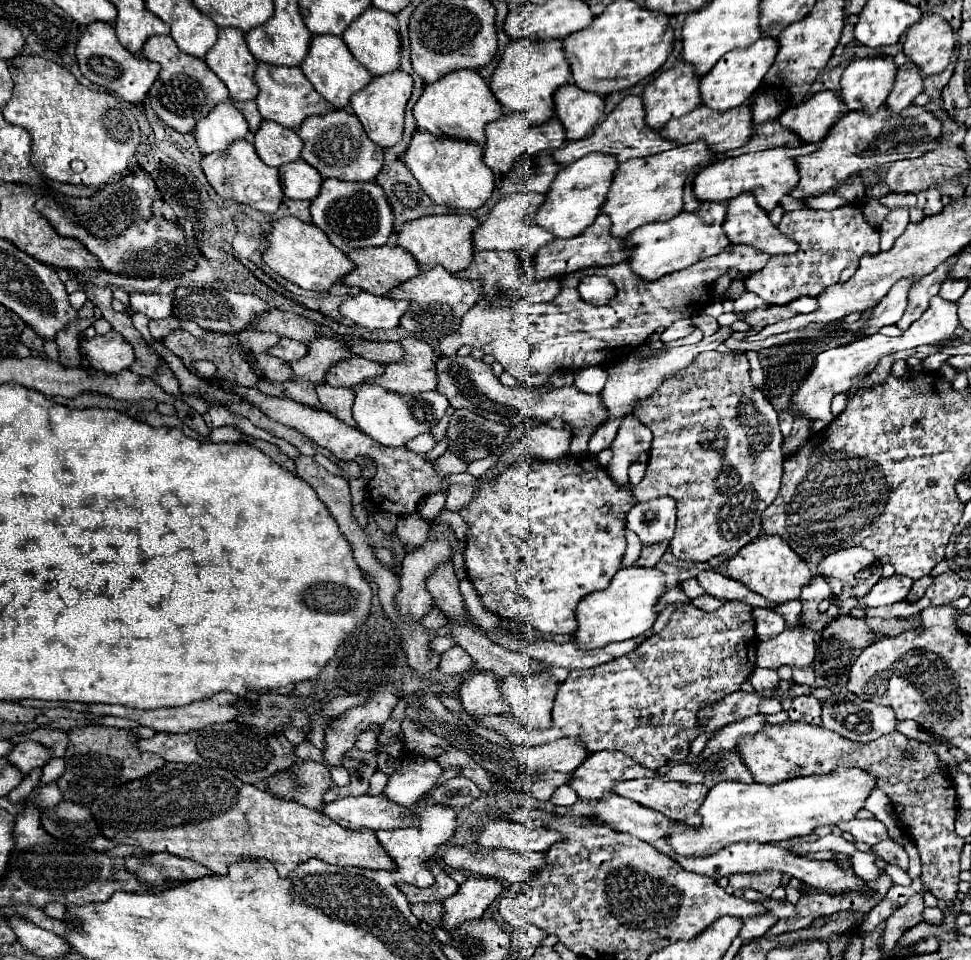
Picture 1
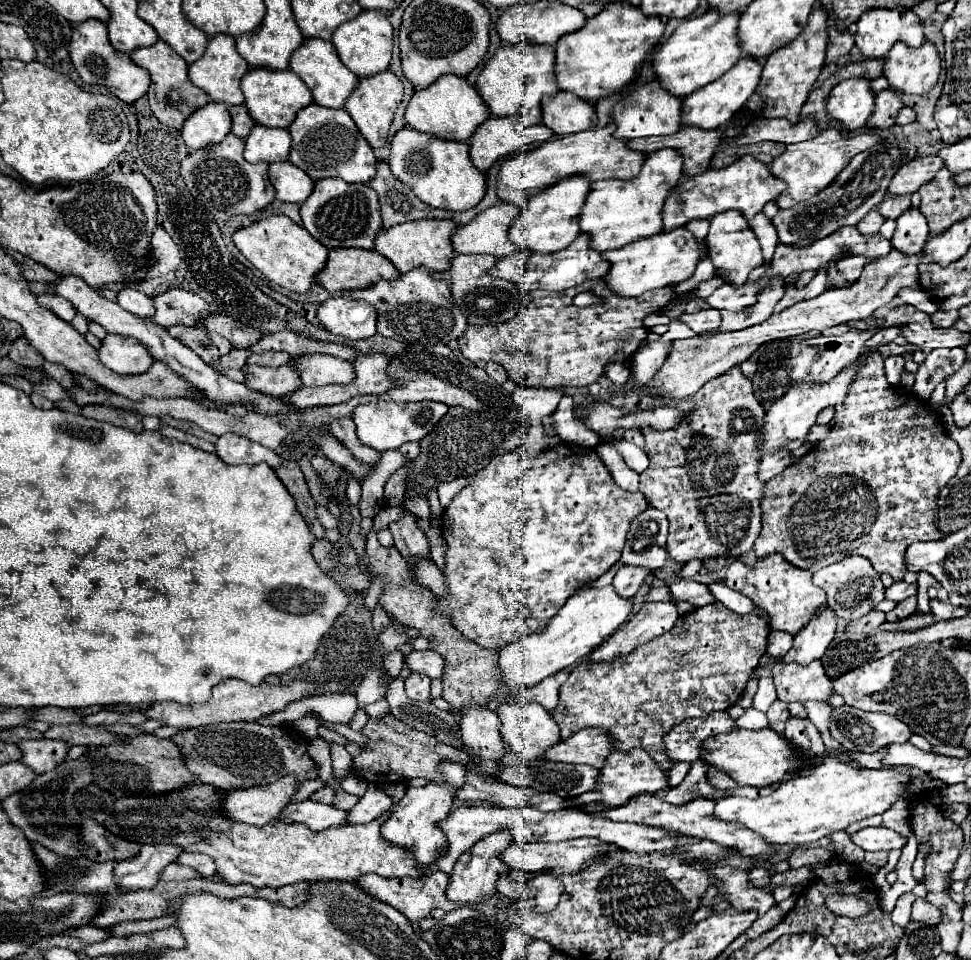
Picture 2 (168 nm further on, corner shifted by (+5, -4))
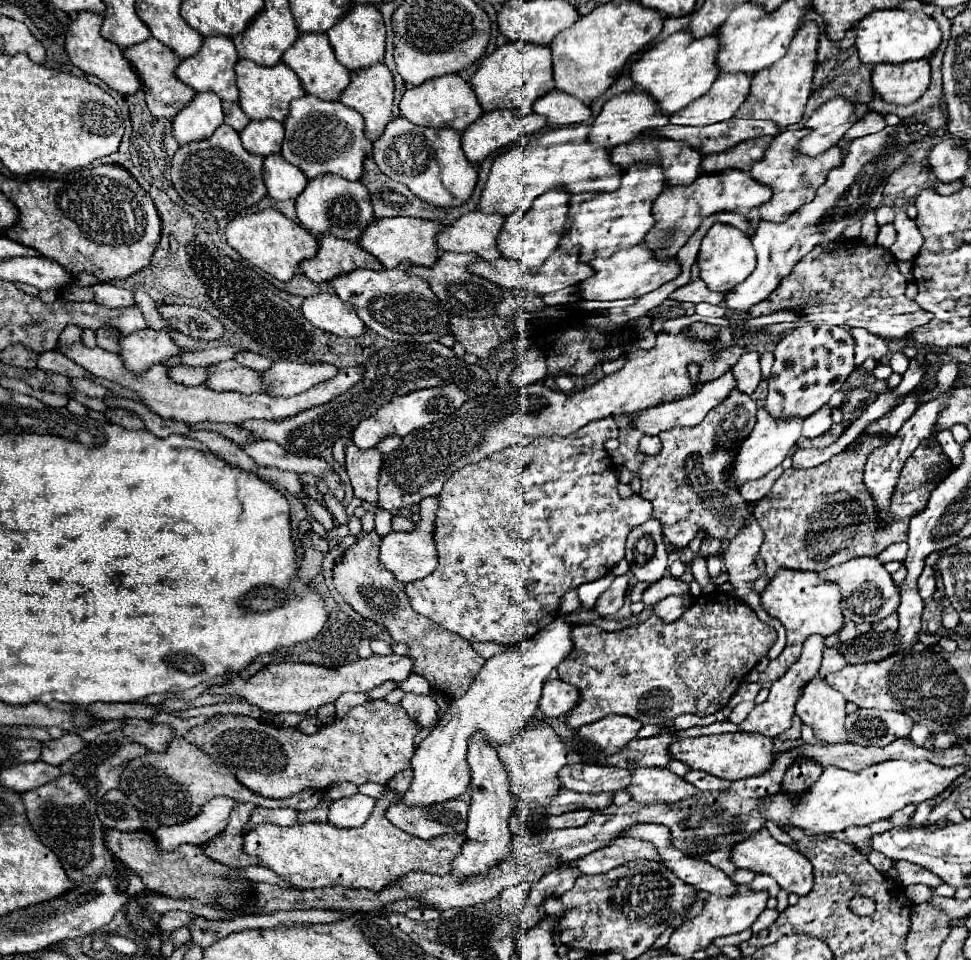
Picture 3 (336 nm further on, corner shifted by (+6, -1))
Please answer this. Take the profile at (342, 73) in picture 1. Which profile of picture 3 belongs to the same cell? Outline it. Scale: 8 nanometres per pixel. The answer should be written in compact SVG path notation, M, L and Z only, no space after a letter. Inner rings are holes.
M299 34L295 44L285 52L283 62L299 76L305 92L321 100L339 100L341 92L349 86L349 70L337 62L327 34Z

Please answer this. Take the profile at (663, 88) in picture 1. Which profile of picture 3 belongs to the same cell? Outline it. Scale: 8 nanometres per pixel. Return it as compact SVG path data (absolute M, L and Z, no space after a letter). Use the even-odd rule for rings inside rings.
M623 92L619 96L613 96L611 100L605 102L603 110L599 112L599 116L595 118L591 131L589 132L589 140L598 144L603 144L603 147L613 150L617 144L635 140L645 128L657 128L657 126L665 126L669 124L667 116L659 114L657 102L653 102L651 96L647 96L645 92Z

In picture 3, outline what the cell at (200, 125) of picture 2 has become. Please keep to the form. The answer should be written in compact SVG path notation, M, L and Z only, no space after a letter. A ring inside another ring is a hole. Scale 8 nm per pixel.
M197 92L173 118L173 138L183 146L209 138L223 124L221 98L215 92Z

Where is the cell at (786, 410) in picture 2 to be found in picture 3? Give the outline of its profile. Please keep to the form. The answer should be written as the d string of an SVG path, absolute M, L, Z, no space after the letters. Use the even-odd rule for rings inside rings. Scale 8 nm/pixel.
M759 408L757 424L755 424L753 432L747 436L747 440L741 444L741 448L729 468L729 476L727 476L729 488L739 488L741 484L745 484L749 480L759 480L761 476L765 476L767 472L777 468L783 462L783 458L789 454L789 450L797 446L797 440L801 436L801 426L803 426L803 420L785 420L785 418L773 420L765 408Z

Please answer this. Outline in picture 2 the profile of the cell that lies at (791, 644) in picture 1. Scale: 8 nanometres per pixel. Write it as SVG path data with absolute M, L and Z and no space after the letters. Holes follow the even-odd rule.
M762 655L760 665L754 669L754 675L760 677L764 671L772 673L778 699L786 703L804 703L808 699L826 701L828 695L834 693L832 683L826 677L820 661L814 661L808 667L800 667L800 663L786 663L784 659L772 659L770 655Z

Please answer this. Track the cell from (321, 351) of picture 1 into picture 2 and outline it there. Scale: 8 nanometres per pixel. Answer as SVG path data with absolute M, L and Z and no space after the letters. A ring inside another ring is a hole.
M288 361L286 365L280 365L280 367L268 367L268 369L258 367L258 365L246 365L244 375L248 379L246 385L250 389L256 389L266 395L284 397L302 387L298 369L292 361Z

